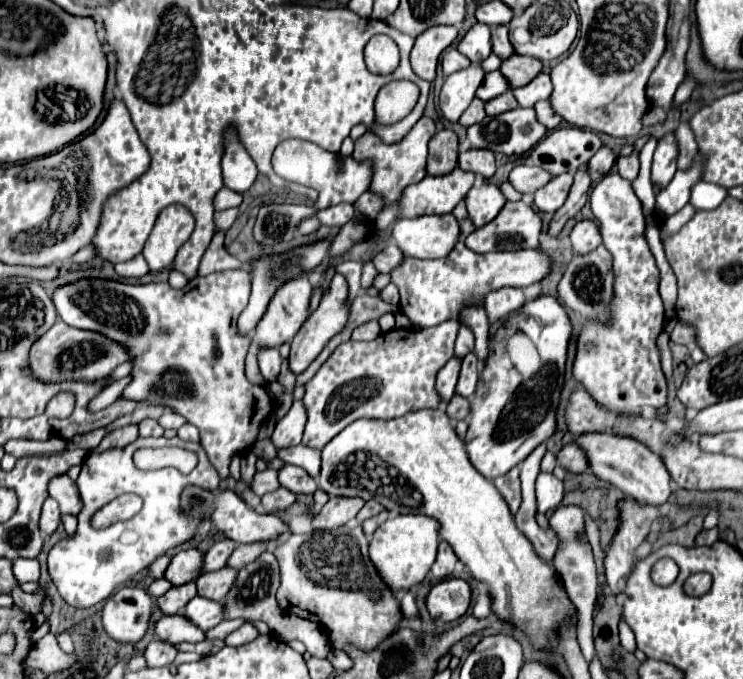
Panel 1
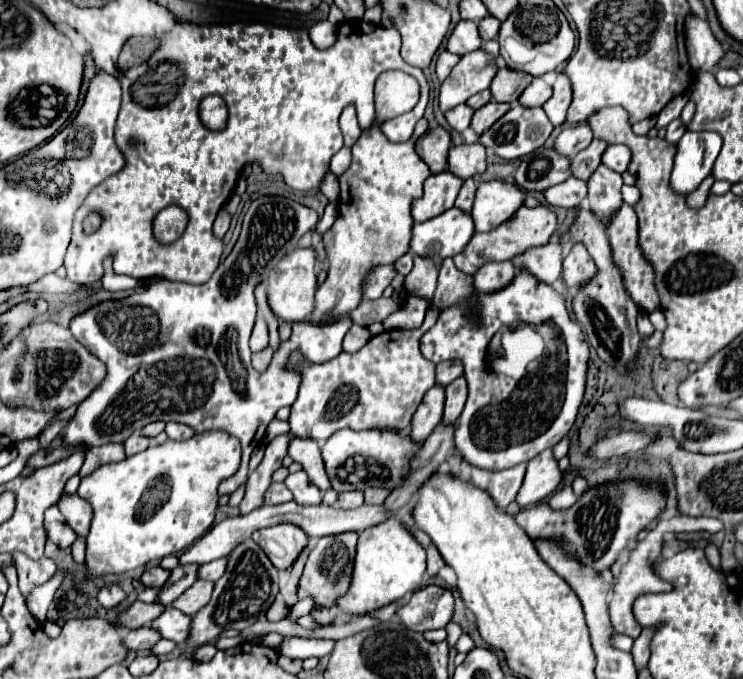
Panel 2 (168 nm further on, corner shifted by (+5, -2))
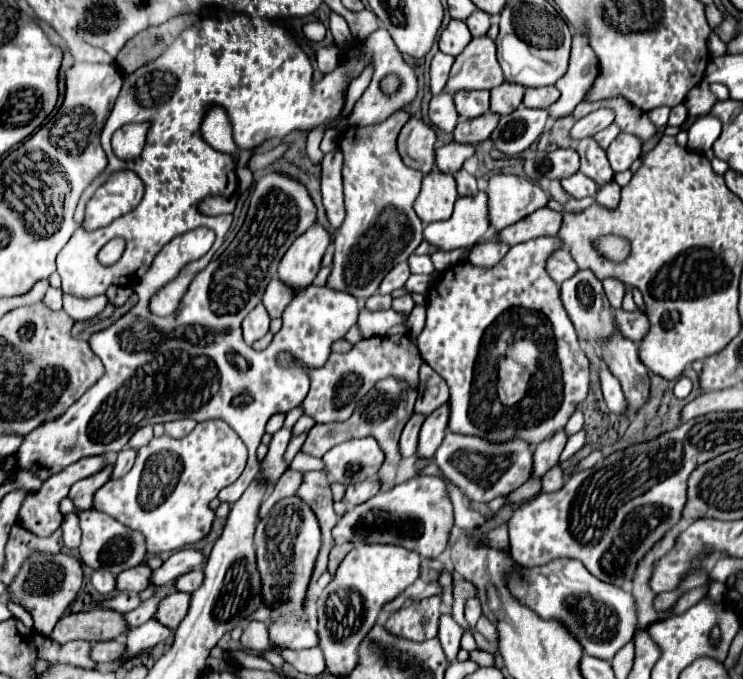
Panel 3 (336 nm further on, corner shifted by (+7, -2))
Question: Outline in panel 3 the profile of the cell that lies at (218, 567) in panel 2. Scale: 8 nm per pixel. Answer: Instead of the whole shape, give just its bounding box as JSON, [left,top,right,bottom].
[175,569,201,593]

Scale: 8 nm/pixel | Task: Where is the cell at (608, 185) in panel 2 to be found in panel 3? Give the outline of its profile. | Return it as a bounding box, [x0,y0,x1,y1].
[575,137,615,185]

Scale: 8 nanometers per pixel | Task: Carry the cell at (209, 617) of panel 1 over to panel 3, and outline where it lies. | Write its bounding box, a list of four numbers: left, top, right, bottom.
[119,619,171,661]

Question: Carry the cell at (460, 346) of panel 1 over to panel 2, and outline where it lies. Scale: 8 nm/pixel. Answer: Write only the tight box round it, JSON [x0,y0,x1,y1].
[437,361,463,387]

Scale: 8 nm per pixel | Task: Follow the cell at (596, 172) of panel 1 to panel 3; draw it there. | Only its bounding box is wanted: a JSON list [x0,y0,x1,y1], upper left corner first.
[607,133,641,173]

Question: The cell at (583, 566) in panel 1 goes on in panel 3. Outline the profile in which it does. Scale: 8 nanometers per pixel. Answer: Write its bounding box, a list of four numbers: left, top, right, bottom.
[543,463,565,493]

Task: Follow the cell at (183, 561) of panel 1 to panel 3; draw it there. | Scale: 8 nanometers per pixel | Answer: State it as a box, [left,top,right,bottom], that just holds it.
[117,565,151,593]

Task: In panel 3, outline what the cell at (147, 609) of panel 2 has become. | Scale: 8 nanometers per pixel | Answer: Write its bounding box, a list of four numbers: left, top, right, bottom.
[47,609,125,643]

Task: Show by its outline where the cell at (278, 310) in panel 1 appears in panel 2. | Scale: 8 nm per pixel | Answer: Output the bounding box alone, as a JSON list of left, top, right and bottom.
[267,249,317,323]

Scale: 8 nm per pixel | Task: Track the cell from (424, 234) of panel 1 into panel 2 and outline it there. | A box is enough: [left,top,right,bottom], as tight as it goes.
[411,209,473,261]

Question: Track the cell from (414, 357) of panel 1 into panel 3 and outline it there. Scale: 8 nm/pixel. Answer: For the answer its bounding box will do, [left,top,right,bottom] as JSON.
[303,335,423,423]

